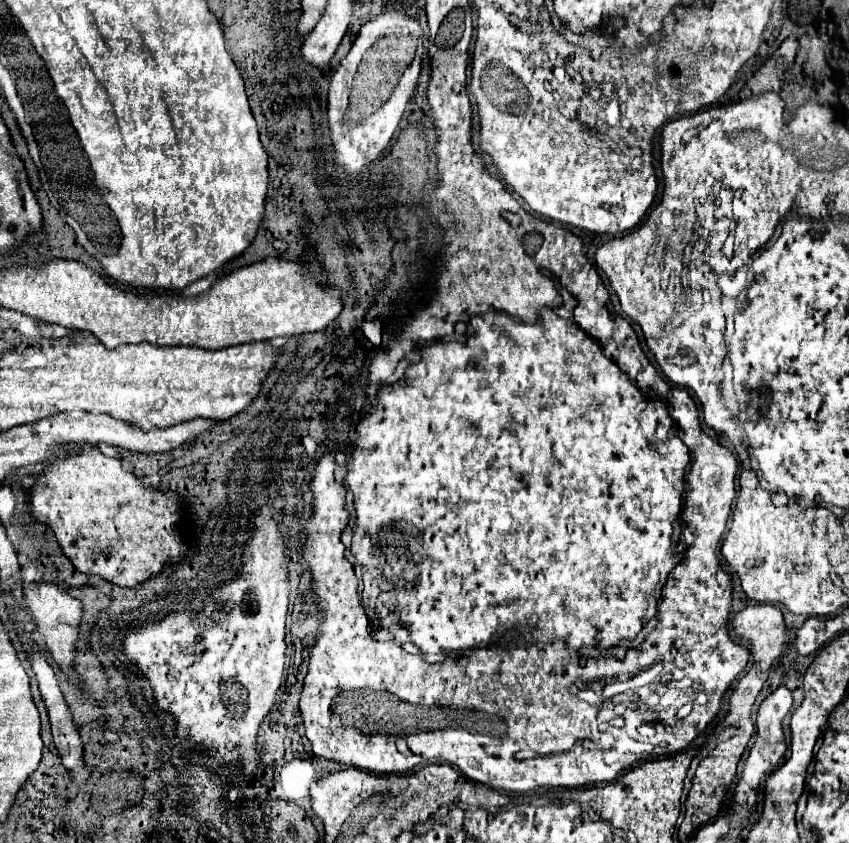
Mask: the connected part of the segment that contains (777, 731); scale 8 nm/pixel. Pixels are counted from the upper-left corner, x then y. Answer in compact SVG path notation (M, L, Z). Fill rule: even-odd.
M778 687L772 695L768 695L760 709L758 709L758 717L756 717L756 727L758 727L758 737L756 737L756 743L754 747L750 749L750 755L744 763L744 769L742 769L742 781L736 783L736 789L732 793L732 801L740 801L740 803L755 804L758 792L760 791L760 782L764 777L764 771L774 771L780 763L780 759L784 757L786 753L786 741L784 731L782 731L782 719L786 717L786 713L790 711L792 707L792 695L786 687Z

